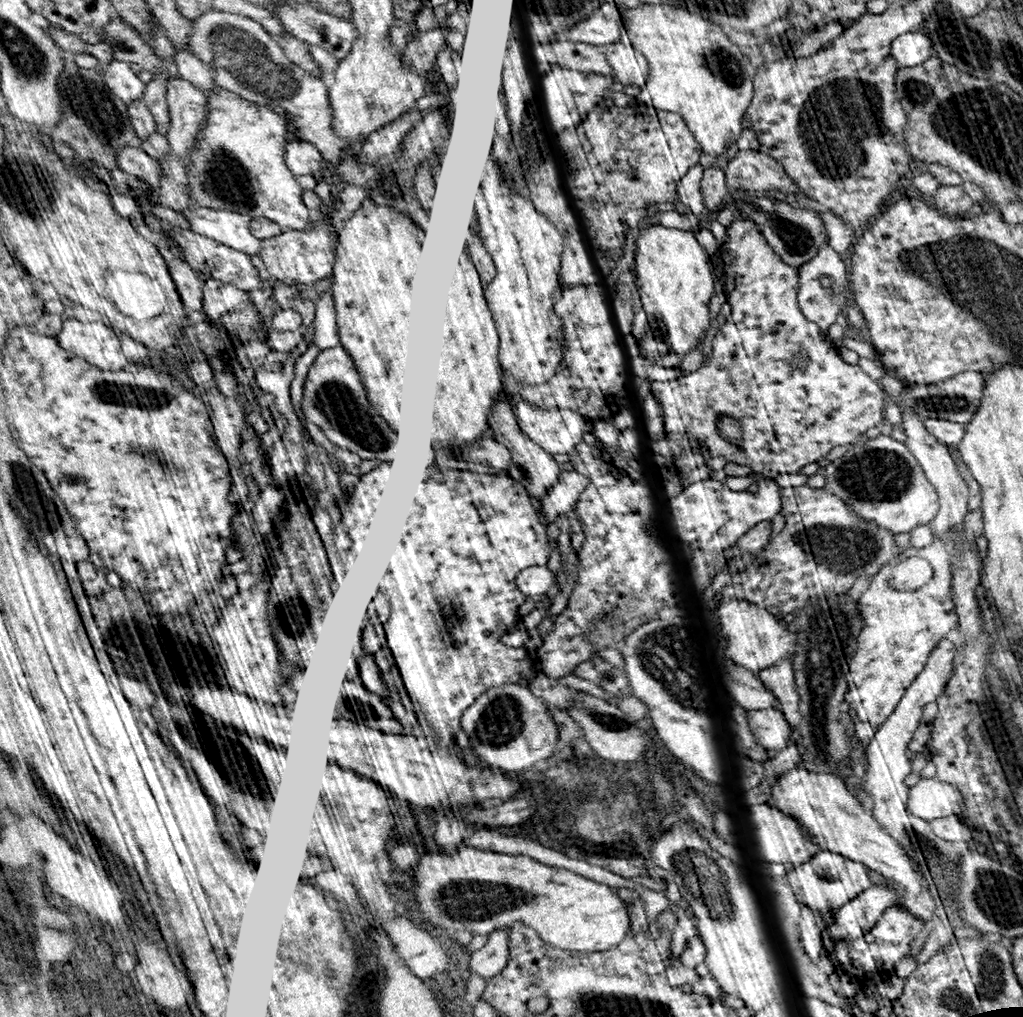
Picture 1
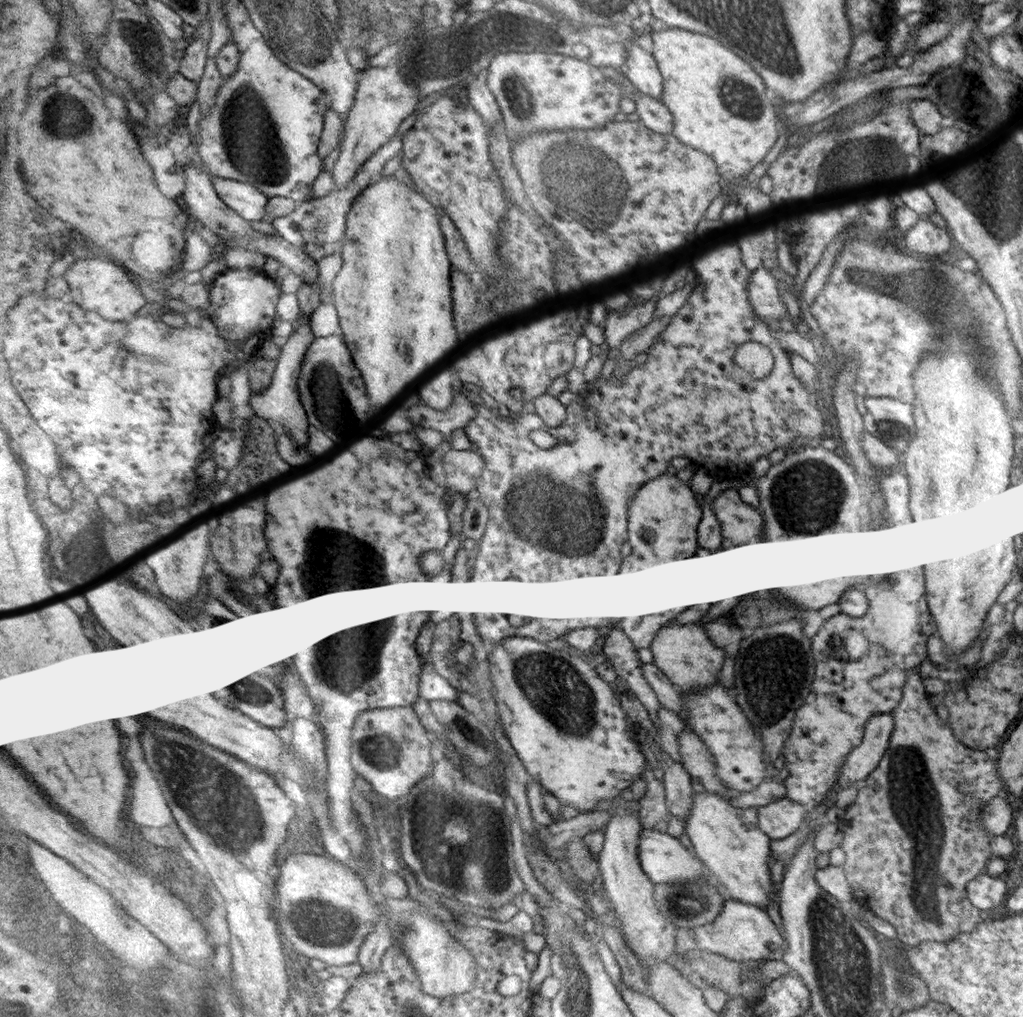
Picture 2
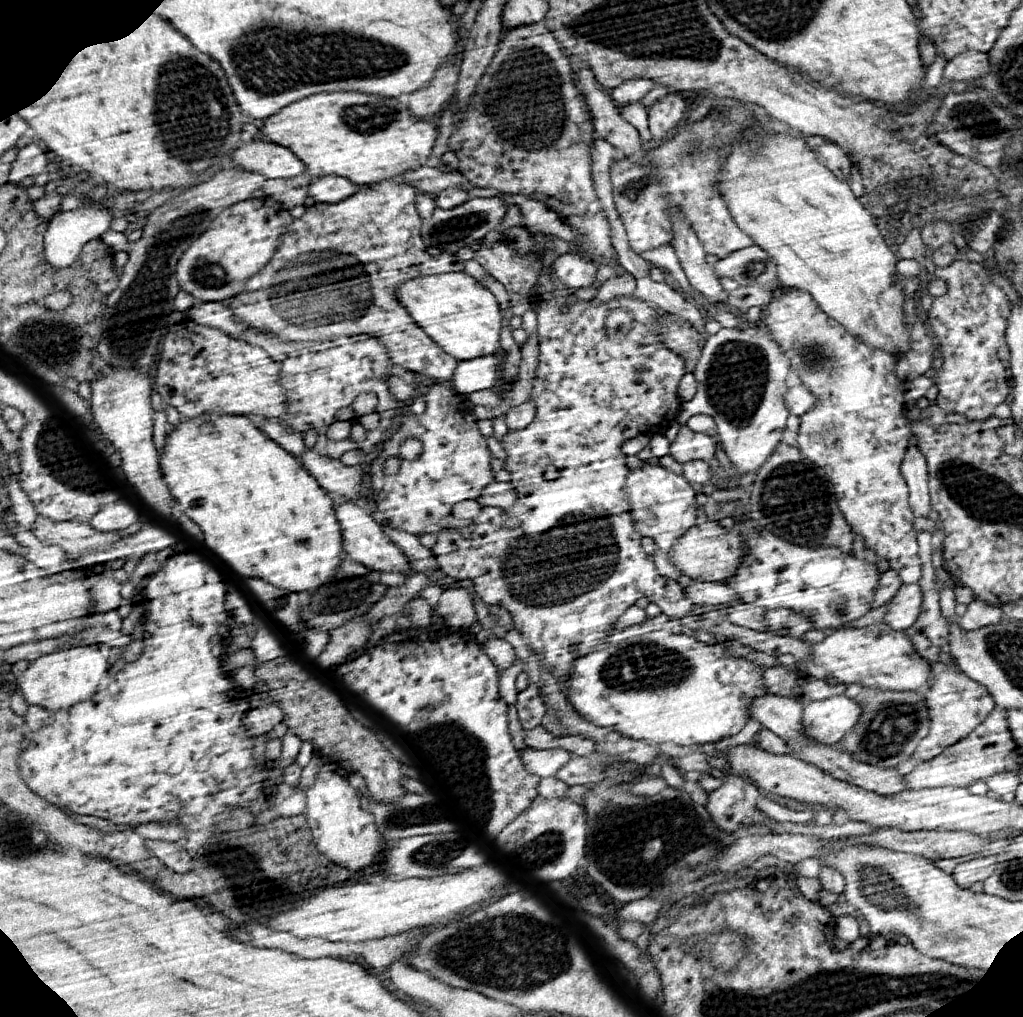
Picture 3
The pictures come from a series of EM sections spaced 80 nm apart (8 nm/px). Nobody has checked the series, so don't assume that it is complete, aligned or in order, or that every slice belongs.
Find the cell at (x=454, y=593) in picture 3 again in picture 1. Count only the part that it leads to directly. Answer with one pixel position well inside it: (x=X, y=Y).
(x=562, y=497)

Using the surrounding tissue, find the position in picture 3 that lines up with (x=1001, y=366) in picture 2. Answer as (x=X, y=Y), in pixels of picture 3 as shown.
(x=797, y=149)

